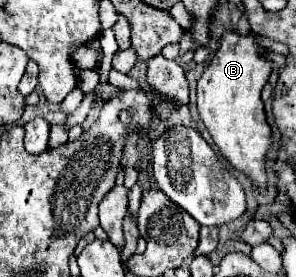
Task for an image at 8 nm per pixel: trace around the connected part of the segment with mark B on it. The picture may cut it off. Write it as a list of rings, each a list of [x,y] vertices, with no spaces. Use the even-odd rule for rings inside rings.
[[[225,33],[221,39],[221,47],[219,51],[213,55],[213,59],[209,61],[209,67],[205,69],[205,73],[201,75],[199,83],[197,83],[197,109],[199,115],[209,131],[209,135],[213,137],[215,145],[219,147],[219,151],[223,153],[223,157],[241,173],[245,173],[253,185],[259,189],[261,195],[267,193],[267,155],[271,151],[273,145],[273,137],[271,137],[271,127],[267,123],[265,111],[263,111],[263,101],[261,101],[261,89],[269,79],[271,73],[271,63],[259,57],[261,47],[255,43],[253,33],[247,35],[239,35],[239,33]]]

